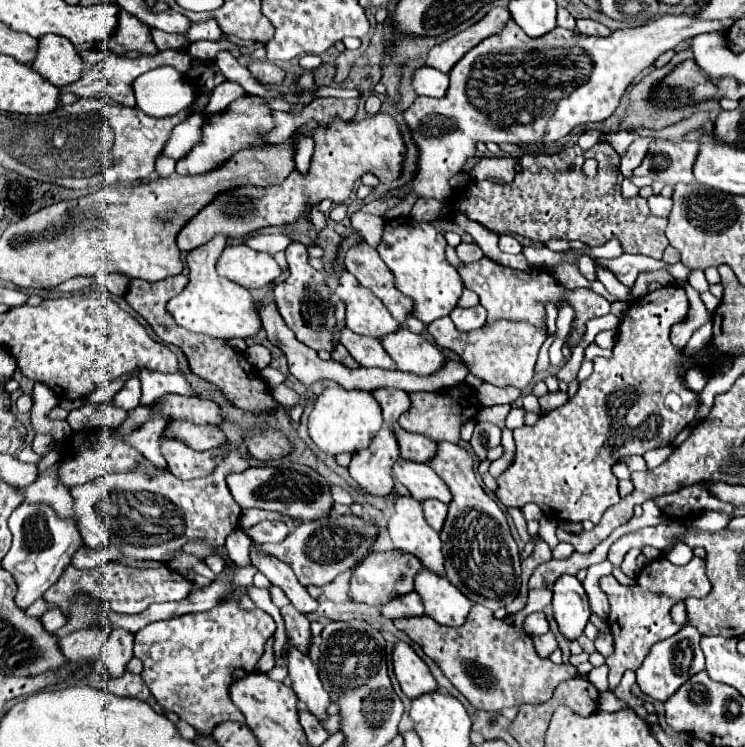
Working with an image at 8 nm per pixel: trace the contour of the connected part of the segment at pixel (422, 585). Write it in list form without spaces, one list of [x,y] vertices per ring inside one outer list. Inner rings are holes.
[[[426,569],[416,577],[416,593],[424,601],[426,615],[448,627],[464,625],[470,607],[474,605],[454,585],[450,585],[446,577],[434,577],[434,573]]]

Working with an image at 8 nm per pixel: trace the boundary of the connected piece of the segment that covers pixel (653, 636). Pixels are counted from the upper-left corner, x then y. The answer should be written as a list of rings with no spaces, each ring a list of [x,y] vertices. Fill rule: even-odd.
[[[694,557],[684,567],[676,567],[666,559],[656,559],[642,567],[634,585],[625,587],[614,579],[614,575],[606,575],[600,579],[600,589],[608,595],[608,603],[610,603],[608,625],[616,631],[614,635],[616,649],[606,659],[606,665],[610,669],[608,691],[614,691],[624,671],[626,669],[636,671],[654,643],[664,641],[682,629],[680,625],[672,623],[670,607],[688,597],[706,597],[706,593],[710,593],[710,581],[704,573],[704,559],[700,557]]]

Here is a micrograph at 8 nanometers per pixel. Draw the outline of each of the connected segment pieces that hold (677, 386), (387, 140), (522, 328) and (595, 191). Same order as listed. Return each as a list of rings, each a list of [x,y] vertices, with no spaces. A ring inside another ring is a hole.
[[[668,285],[668,287],[660,287],[644,297],[638,297],[630,307],[628,311],[624,313],[622,321],[620,321],[620,327],[618,327],[618,343],[614,347],[614,357],[612,359],[594,359],[594,371],[588,379],[584,379],[580,383],[580,389],[578,393],[568,399],[562,407],[546,413],[546,415],[540,415],[540,419],[528,427],[520,427],[520,429],[514,429],[514,441],[516,441],[516,457],[514,457],[514,463],[510,465],[510,469],[506,473],[502,473],[496,483],[498,483],[498,489],[496,489],[496,497],[502,501],[504,507],[516,507],[516,509],[522,509],[526,503],[536,503],[542,513],[548,517],[548,519],[554,519],[554,521],[574,521],[574,523],[582,523],[582,521],[592,521],[594,525],[602,519],[604,511],[608,507],[612,507],[614,503],[620,501],[620,495],[618,495],[618,481],[616,481],[616,475],[612,473],[612,465],[626,457],[626,455],[644,455],[646,451],[650,449],[658,449],[658,447],[666,447],[674,441],[674,437],[694,419],[696,411],[698,411],[698,397],[694,391],[688,391],[684,385],[682,385],[682,373],[678,373],[678,361],[682,357],[682,351],[676,349],[672,343],[670,343],[670,329],[674,323],[680,323],[686,319],[686,293],[684,289],[678,285]]]
[[[378,113],[364,121],[340,121],[334,119],[328,129],[318,127],[314,133],[314,155],[310,173],[304,177],[298,171],[276,187],[270,189],[234,189],[234,193],[222,193],[218,201],[212,201],[208,209],[202,209],[190,225],[178,233],[178,247],[182,253],[190,253],[210,237],[224,233],[226,237],[242,239],[262,227],[288,225],[304,215],[304,201],[312,205],[326,197],[340,197],[340,185],[344,181],[356,181],[362,173],[374,173],[380,181],[394,181],[402,175],[402,163],[406,157],[406,143],[400,127],[388,113]]]
[[[440,317],[438,321],[430,323],[428,333],[436,339],[440,347],[458,353],[460,359],[466,363],[468,371],[480,381],[490,383],[494,387],[512,386],[518,389],[530,385],[538,351],[548,337],[544,327],[534,327],[526,321],[508,321],[508,319],[498,319],[490,325],[484,325],[482,329],[462,333],[454,327],[450,317]]]
[[[606,141],[596,143],[588,151],[572,145],[550,155],[522,155],[516,163],[516,177],[512,183],[502,185],[470,179],[466,187],[456,189],[448,207],[448,221],[454,223],[456,217],[464,213],[470,221],[480,223],[498,235],[516,233],[540,243],[548,239],[566,239],[598,247],[612,237],[618,237],[624,245],[624,253],[642,253],[652,259],[662,259],[664,249],[668,247],[664,235],[666,217],[652,215],[642,197],[624,199],[620,191],[622,179],[620,157]],[[586,159],[598,161],[598,175],[594,179],[588,179],[582,173]]]

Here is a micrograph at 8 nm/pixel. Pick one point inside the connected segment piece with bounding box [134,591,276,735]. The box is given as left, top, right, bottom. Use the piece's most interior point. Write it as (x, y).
(190, 661)

